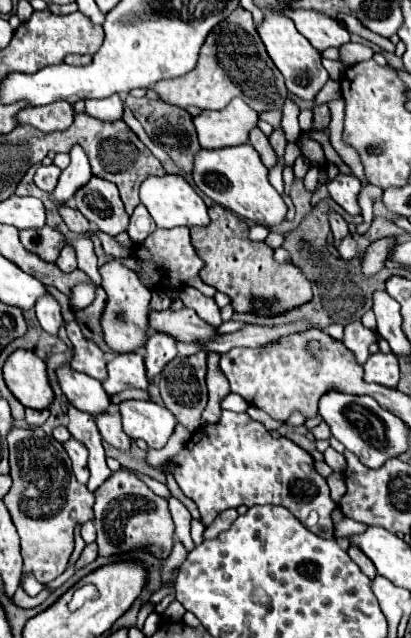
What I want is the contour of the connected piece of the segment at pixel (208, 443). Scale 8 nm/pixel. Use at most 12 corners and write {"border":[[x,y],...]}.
{"border":[[223,410],[171,462],[205,526],[277,504],[333,540],[311,454]]}

